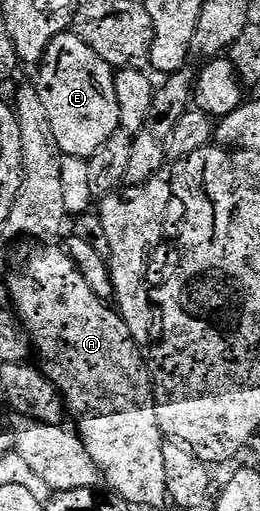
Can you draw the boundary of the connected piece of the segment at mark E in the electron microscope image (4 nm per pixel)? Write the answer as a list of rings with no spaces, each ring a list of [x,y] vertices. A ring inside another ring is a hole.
[[[73,31],[57,35],[38,66],[37,88],[49,119],[55,145],[67,157],[90,159],[113,134],[121,129],[115,73]]]

